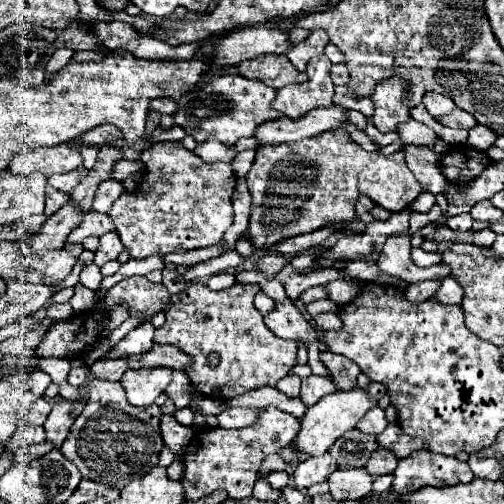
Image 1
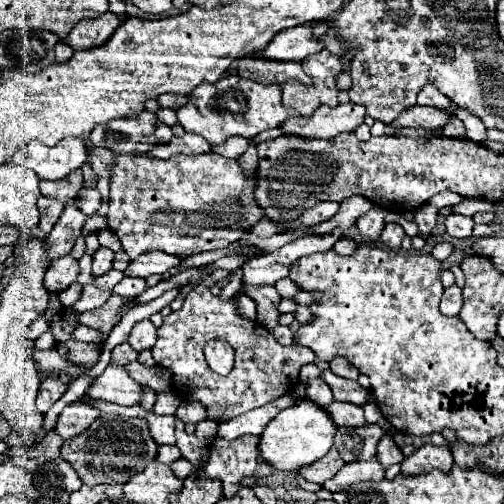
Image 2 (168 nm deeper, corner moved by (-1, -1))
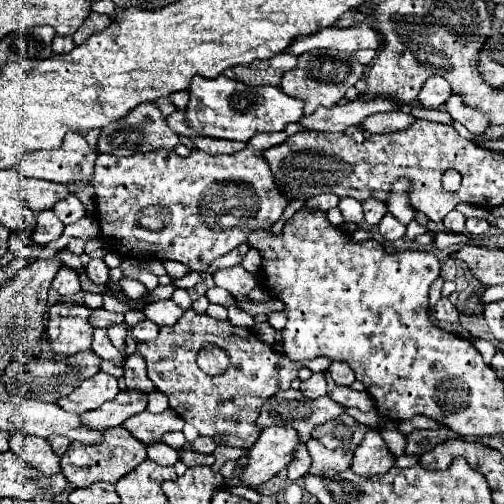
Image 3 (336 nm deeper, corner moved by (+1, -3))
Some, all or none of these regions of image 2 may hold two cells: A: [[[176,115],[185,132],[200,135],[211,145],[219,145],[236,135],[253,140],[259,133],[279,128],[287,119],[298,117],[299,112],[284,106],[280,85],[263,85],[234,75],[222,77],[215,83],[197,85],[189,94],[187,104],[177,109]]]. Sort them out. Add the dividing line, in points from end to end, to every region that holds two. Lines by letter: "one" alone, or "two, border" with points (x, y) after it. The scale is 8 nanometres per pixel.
A: one

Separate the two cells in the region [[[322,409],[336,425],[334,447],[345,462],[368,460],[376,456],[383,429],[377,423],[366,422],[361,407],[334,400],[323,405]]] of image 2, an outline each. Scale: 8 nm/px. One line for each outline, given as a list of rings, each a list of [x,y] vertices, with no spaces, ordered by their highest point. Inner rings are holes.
[[[334,400],[322,409],[331,417],[336,427],[361,427],[366,422],[363,409],[354,403]]]
[[[365,422],[361,427],[336,427],[334,447],[345,462],[368,460],[376,456],[383,429],[376,423]]]

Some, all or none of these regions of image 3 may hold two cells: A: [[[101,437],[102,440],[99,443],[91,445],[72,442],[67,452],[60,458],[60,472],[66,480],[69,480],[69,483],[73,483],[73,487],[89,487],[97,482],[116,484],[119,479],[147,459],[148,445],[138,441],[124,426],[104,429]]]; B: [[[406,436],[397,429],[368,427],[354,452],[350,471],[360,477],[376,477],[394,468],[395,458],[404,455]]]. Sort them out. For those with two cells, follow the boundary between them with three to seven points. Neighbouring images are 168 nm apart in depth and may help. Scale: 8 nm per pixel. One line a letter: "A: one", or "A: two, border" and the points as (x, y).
A: one
B: two, border (380, 430), (379, 434), (382, 441), (394, 458)

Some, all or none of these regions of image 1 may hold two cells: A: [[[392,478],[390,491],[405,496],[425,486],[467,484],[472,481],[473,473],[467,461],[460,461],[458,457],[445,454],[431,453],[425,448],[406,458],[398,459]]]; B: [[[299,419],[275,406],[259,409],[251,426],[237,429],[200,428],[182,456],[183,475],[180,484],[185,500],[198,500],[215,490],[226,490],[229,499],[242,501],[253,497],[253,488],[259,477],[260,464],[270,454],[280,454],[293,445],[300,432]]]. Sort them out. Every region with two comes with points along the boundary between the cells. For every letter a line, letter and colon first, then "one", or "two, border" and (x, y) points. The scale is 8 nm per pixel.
A: one
B: one

